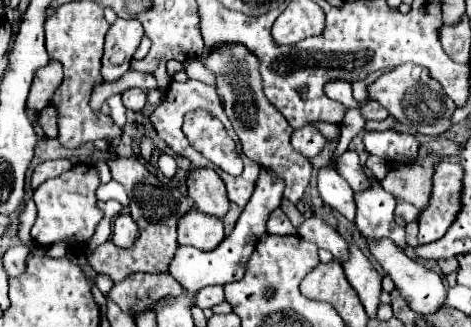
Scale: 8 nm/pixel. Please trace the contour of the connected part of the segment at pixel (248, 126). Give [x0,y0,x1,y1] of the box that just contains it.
[199,45,313,203]

